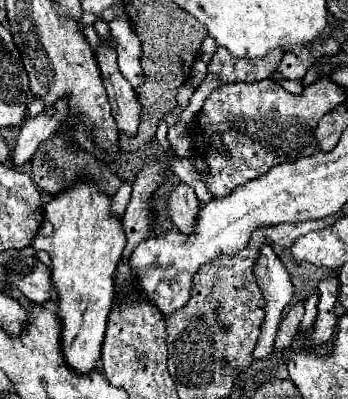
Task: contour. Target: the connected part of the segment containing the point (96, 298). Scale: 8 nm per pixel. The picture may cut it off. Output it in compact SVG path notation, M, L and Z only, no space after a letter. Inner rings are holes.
M78 180L72 190L54 196L44 206L44 218L54 226L50 238L34 240L34 250L44 250L50 256L52 282L58 294L58 318L62 320L60 346L66 364L76 374L90 374L98 368L100 348L108 322L108 312L114 302L114 272L126 246L120 218L110 216L110 196L94 184Z

